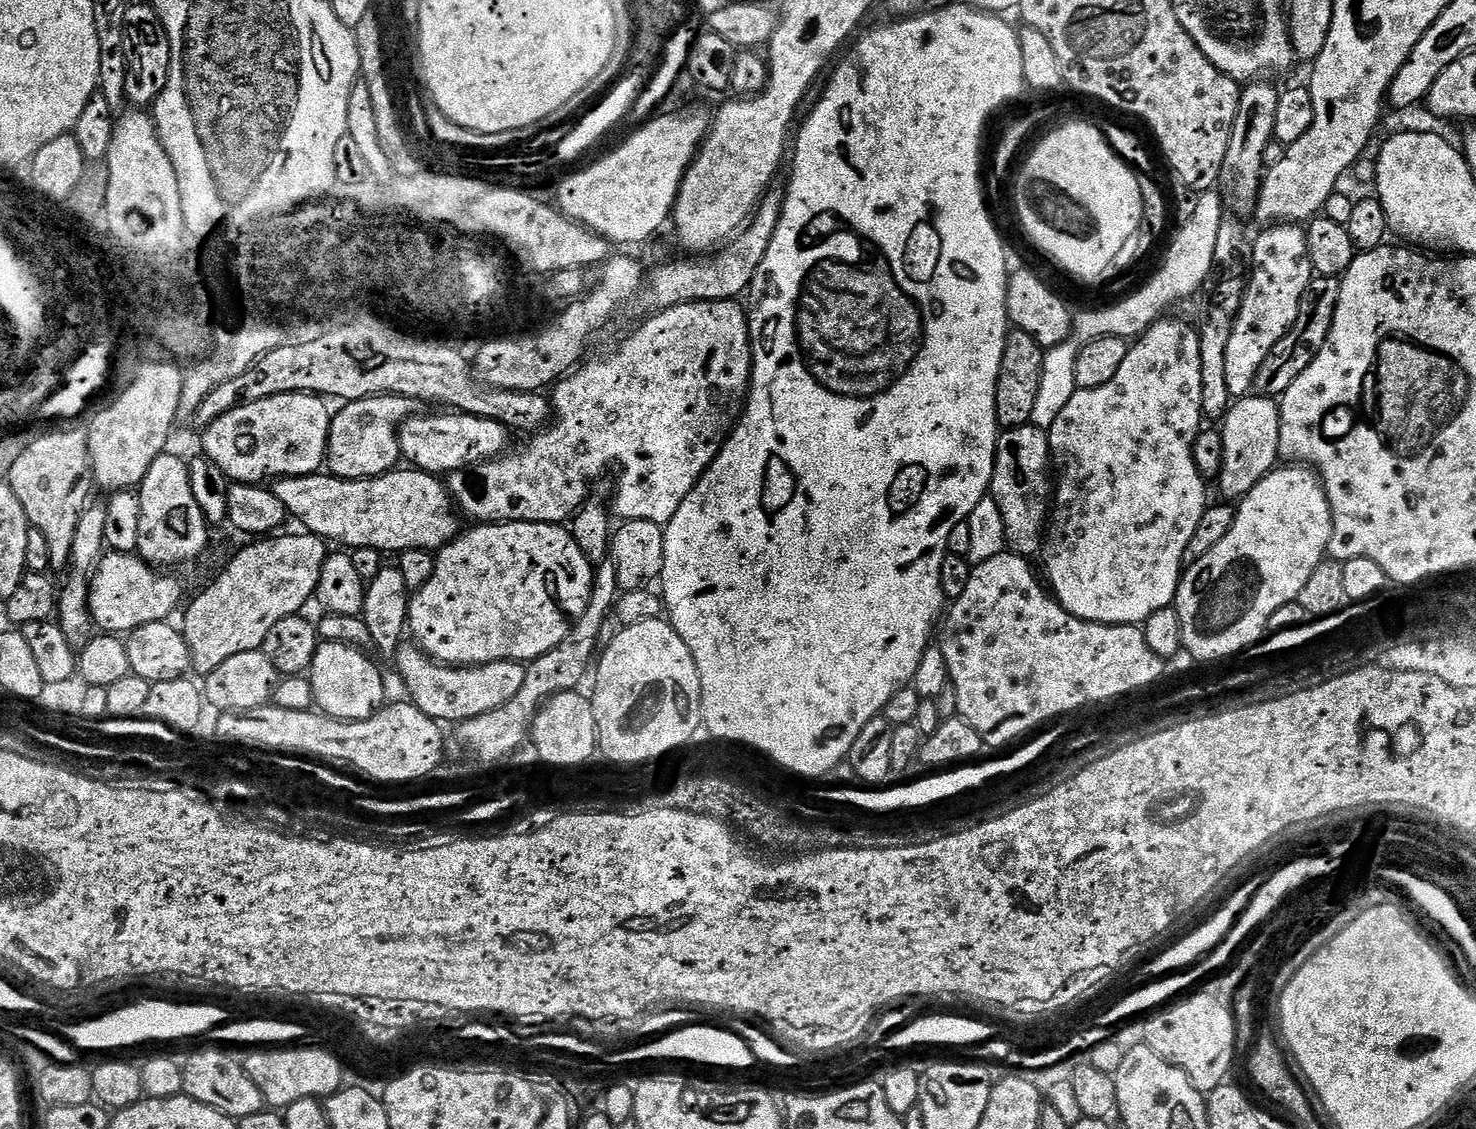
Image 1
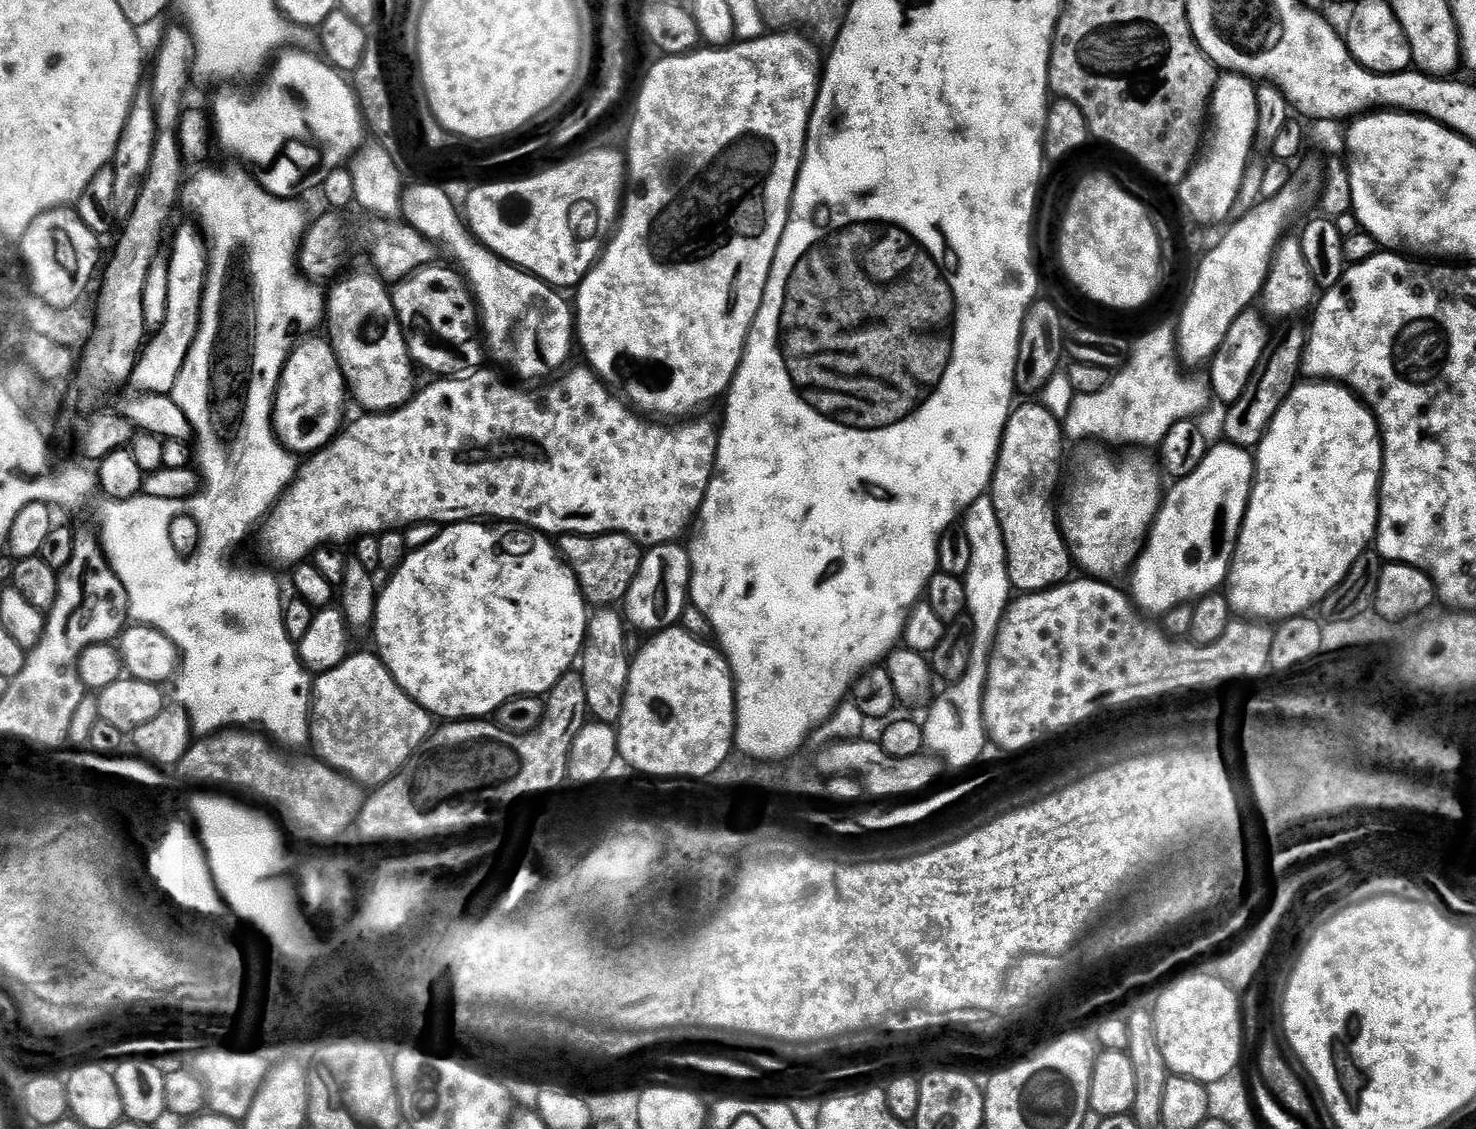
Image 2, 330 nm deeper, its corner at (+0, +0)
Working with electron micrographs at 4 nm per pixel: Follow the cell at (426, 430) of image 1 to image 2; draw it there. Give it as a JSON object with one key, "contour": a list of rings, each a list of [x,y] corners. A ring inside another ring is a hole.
{"contour":[[[375,274],[347,276],[333,292],[327,293],[327,335],[336,351],[351,399],[356,399],[368,414],[393,412],[408,404],[418,391],[417,369],[408,352],[408,338],[395,312],[393,293]]]}

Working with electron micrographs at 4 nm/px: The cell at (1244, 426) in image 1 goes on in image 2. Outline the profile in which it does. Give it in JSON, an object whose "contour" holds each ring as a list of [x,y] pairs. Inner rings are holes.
{"contour":[[[1227,442],[1219,443],[1213,443],[1209,447],[1206,458],[1202,458],[1194,474],[1176,480],[1173,488],[1171,485],[1167,489],[1164,502],[1160,505],[1160,513],[1156,515],[1152,531],[1148,533],[1148,543],[1130,573],[1131,599],[1137,608],[1153,617],[1163,617],[1164,613],[1179,604],[1195,602],[1202,596],[1208,596],[1227,581],[1244,515],[1248,509],[1252,483],[1256,480],[1256,461],[1247,448],[1239,448],[1236,444]]]}

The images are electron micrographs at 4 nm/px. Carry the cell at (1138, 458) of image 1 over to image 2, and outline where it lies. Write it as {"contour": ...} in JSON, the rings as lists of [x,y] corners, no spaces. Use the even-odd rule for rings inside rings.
{"contour":[[[1126,450],[1121,456],[1112,452],[1088,452],[1080,460],[1076,468],[1076,477],[1063,496],[1058,508],[1058,523],[1068,551],[1077,565],[1085,568],[1089,577],[1105,582],[1115,581],[1115,576],[1127,577],[1131,573],[1136,559],[1148,543],[1148,533],[1152,531],[1152,523],[1160,513],[1166,495],[1166,484],[1160,481],[1162,468],[1155,459],[1152,460],[1140,450]]]}

